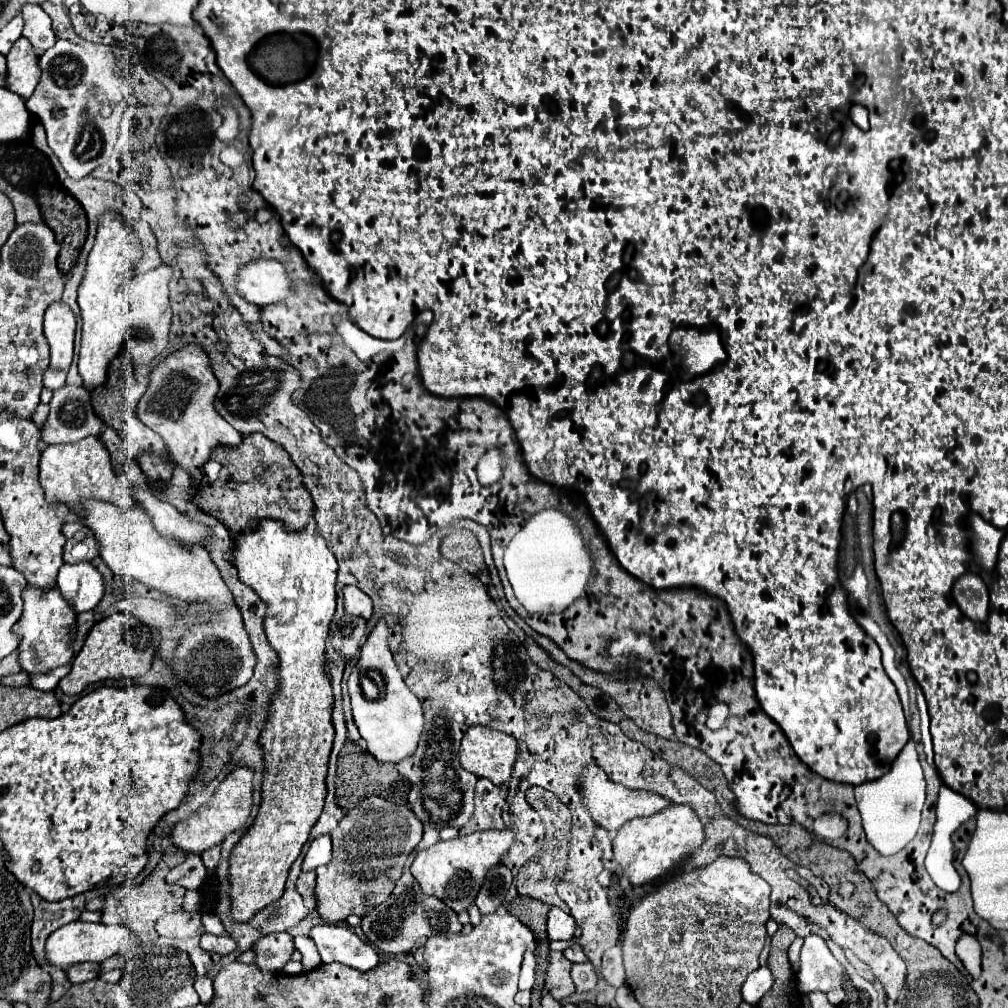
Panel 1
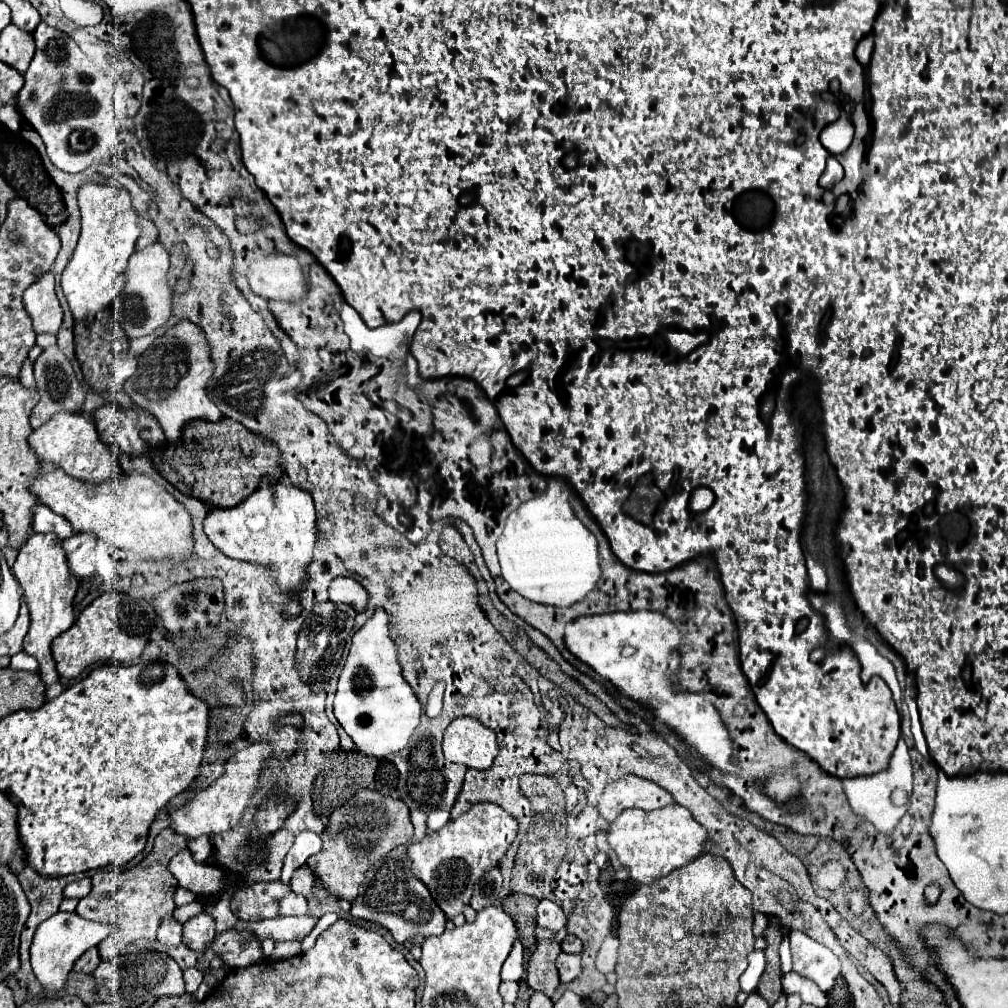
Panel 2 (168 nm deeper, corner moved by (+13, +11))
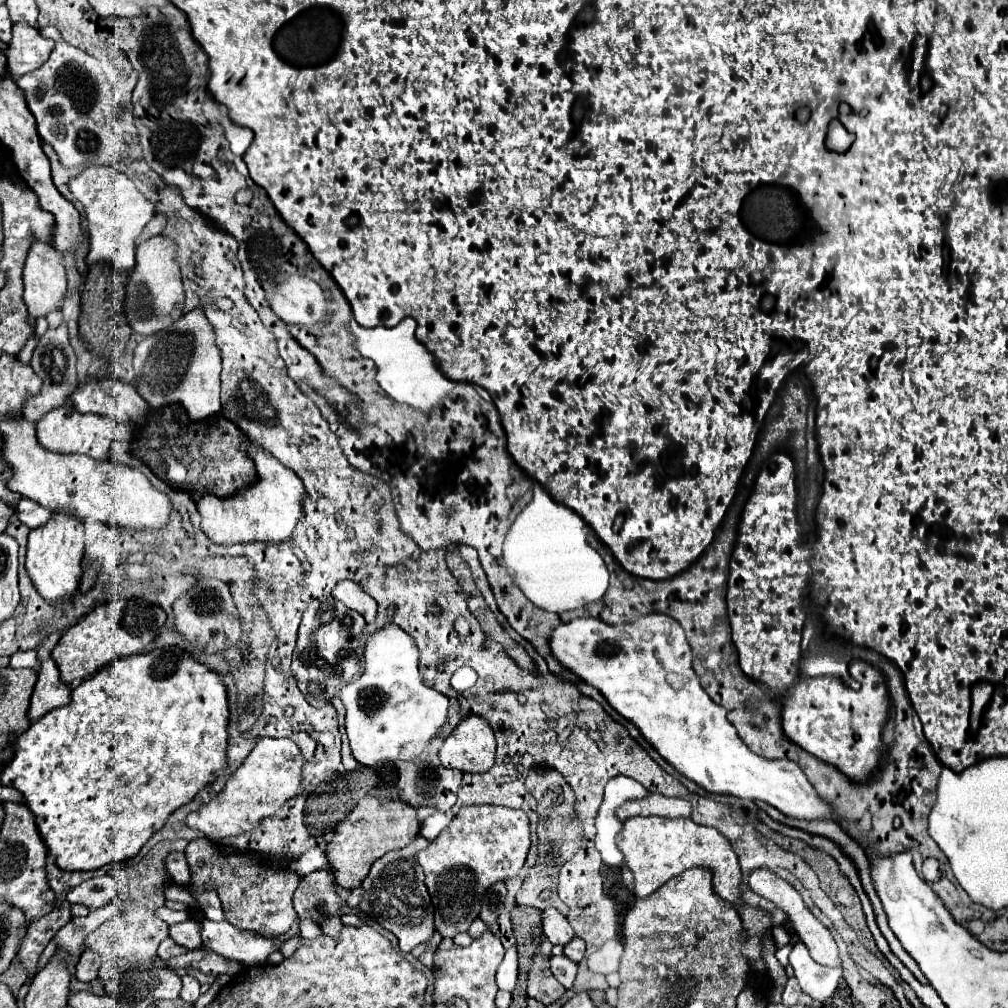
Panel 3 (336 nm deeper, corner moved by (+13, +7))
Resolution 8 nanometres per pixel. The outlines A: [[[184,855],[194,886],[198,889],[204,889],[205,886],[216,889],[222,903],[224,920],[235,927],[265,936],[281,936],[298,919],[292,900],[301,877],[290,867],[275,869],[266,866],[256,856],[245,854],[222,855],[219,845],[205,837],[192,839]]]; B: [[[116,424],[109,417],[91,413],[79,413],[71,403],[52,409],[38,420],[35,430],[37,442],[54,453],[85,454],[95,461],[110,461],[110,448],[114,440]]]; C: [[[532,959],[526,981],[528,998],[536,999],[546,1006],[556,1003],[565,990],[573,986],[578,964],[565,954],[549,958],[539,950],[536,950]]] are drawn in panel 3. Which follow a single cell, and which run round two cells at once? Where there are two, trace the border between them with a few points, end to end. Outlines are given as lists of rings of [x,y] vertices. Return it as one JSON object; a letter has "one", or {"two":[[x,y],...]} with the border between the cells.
{"A":"one","B":"one","C":{"two":[[550,958],[549,970],[565,989]]}}

